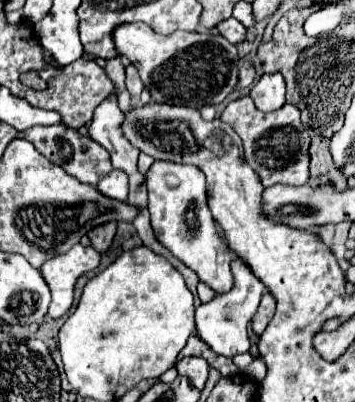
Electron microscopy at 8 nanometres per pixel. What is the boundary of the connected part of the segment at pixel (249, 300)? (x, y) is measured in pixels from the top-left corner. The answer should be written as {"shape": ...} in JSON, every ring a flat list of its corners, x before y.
{"shape":[[234,257,232,261,232,275,234,275,234,287,232,291,226,291,224,295,214,295,212,301,198,305,196,309,196,333,198,337,218,355,224,357,236,357,240,353,248,353,250,351,250,341,248,341,248,323,254,317,262,293,264,293,264,285,256,279,256,275,252,275,252,269,240,259]]}

